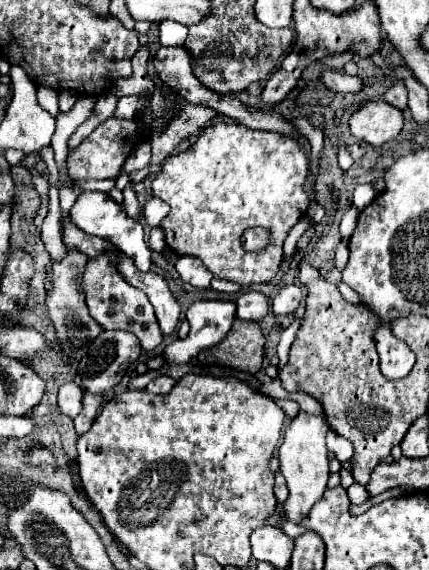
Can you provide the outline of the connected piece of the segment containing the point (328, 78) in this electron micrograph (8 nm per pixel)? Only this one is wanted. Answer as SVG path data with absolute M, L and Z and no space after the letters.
M327 70L319 76L319 80L331 92L357 92L357 90L361 90L361 80L357 76L349 76L341 70Z

